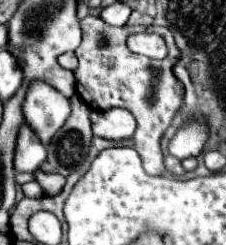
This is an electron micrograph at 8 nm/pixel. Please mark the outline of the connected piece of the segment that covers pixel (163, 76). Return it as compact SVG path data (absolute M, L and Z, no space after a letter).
M87 16L81 20L81 28L83 28L83 40L79 44L79 48L75 50L75 56L79 60L75 74L75 82L77 82L77 94L93 108L93 110L109 110L109 108L125 108L129 110L135 120L137 120L137 130L131 138L123 140L123 142L111 142L111 140L103 140L103 138L93 138L91 144L91 152L89 154L99 154L105 148L111 146L131 146L139 152L141 160L143 160L143 168L147 174L153 176L161 176L165 174L165 166L163 166L163 152L159 148L159 140L163 136L163 132L167 130L167 126L171 124L171 120L175 118L175 114L181 110L183 106L183 84L175 78L173 74L173 64L177 60L177 46L167 42L169 54L163 60L151 60L147 56L139 56L133 54L127 48L127 38L133 32L153 32L165 38L165 30L163 26L109 26L105 24L101 18L95 16Z

